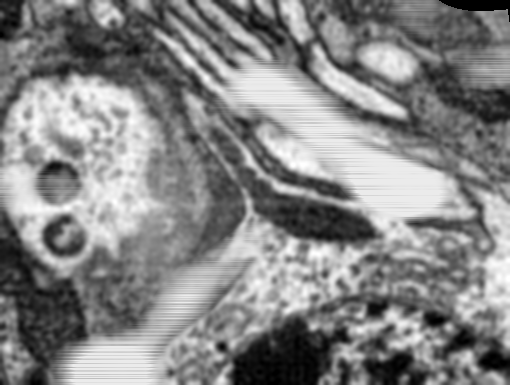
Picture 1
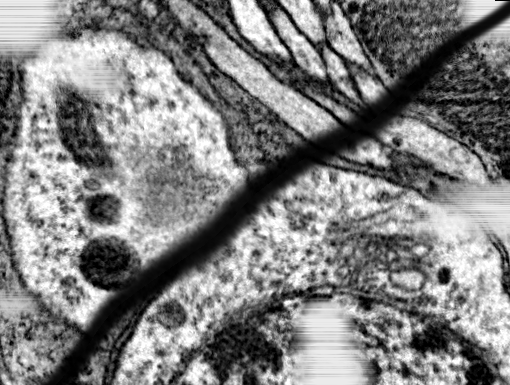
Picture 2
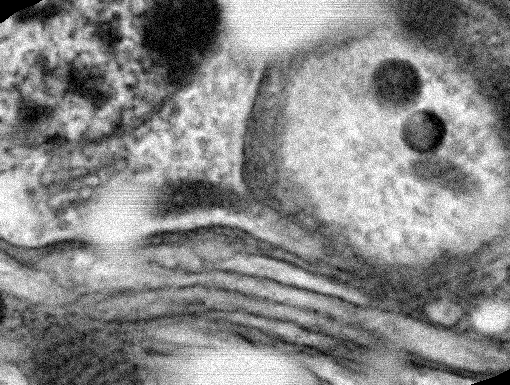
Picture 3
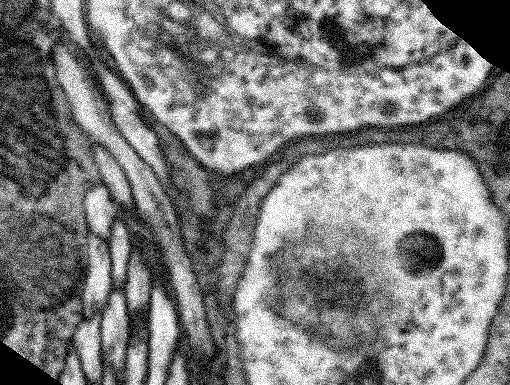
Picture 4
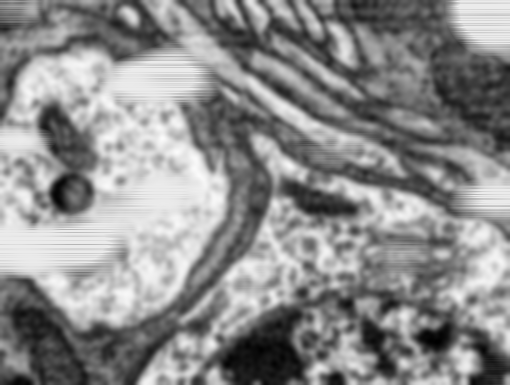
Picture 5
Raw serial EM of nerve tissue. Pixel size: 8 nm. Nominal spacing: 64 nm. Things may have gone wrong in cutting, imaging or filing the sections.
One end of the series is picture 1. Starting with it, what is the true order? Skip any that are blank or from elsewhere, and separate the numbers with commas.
1, 3, 5, 2, 4

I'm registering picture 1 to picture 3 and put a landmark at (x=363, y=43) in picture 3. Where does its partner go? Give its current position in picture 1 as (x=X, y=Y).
(x=115, y=287)

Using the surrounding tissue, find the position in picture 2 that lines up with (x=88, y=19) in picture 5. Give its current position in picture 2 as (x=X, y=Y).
(x=101, y=16)

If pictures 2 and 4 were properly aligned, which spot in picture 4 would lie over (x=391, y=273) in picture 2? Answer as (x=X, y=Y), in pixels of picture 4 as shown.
(x=187, y=27)

